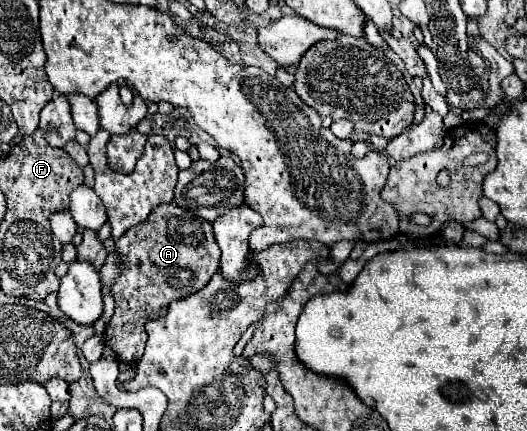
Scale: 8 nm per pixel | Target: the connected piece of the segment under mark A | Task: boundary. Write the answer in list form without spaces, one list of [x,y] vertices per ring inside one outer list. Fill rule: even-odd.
[[[175,203],[159,205],[151,215],[139,223],[139,227],[131,227],[117,239],[117,251],[123,255],[125,269],[117,283],[113,285],[113,297],[115,297],[115,313],[111,321],[107,323],[107,329],[103,333],[105,345],[109,345],[119,361],[137,363],[143,355],[145,347],[145,323],[149,319],[159,319],[167,313],[167,305],[177,299],[185,299],[197,291],[201,291],[211,277],[219,269],[219,245],[213,235],[213,225],[205,219],[199,219],[197,215],[191,215],[189,211],[181,209]]]

